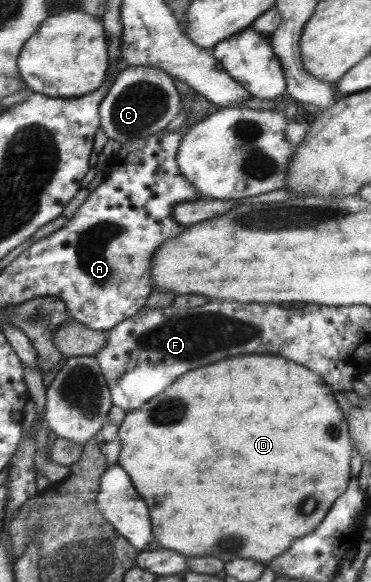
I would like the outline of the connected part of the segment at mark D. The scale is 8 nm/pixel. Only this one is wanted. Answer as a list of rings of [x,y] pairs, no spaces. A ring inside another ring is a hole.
[[[242,355],[218,361],[202,369],[188,371],[182,377],[176,377],[174,383],[169,384],[164,392],[152,397],[147,404],[142,404],[136,410],[127,411],[119,425],[118,436],[122,448],[116,465],[127,471],[128,477],[132,477],[132,485],[140,489],[140,497],[148,501],[148,509],[152,509],[152,533],[156,533],[156,541],[160,541],[160,547],[172,549],[184,557],[216,557],[220,561],[232,561],[244,557],[266,562],[284,553],[294,539],[308,535],[322,523],[331,505],[347,489],[350,479],[348,461],[352,453],[351,433],[348,433],[342,421],[342,411],[338,409],[334,397],[330,395],[330,387],[326,387],[324,382],[314,371],[278,355],[276,357]]]

